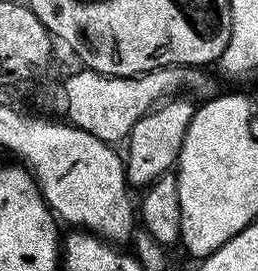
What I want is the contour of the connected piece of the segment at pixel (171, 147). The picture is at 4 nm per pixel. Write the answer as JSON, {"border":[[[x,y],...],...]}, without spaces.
{"border":[[[169,98],[134,122],[134,130],[130,130],[126,138],[128,152],[124,161],[124,173],[128,175],[128,183],[133,189],[143,190],[159,176],[169,175],[175,169],[182,142],[186,142],[186,130],[197,110],[191,99],[184,99],[188,98]]]}

